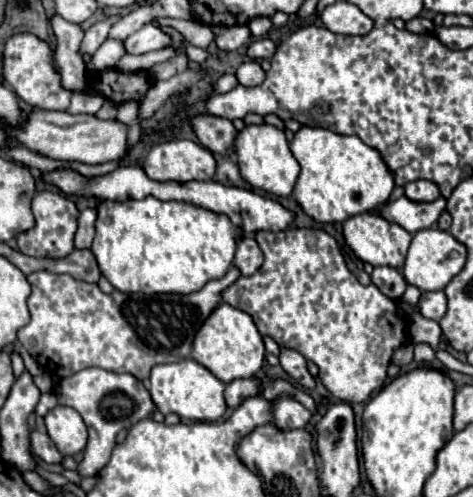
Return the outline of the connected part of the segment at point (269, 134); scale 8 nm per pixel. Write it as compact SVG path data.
M270 124L246 126L236 138L236 158L238 158L240 174L250 186L264 190L268 194L274 194L274 196L290 196L292 194L294 184L300 176L300 164L294 158L294 154L290 152L288 140L282 130L278 130Z

